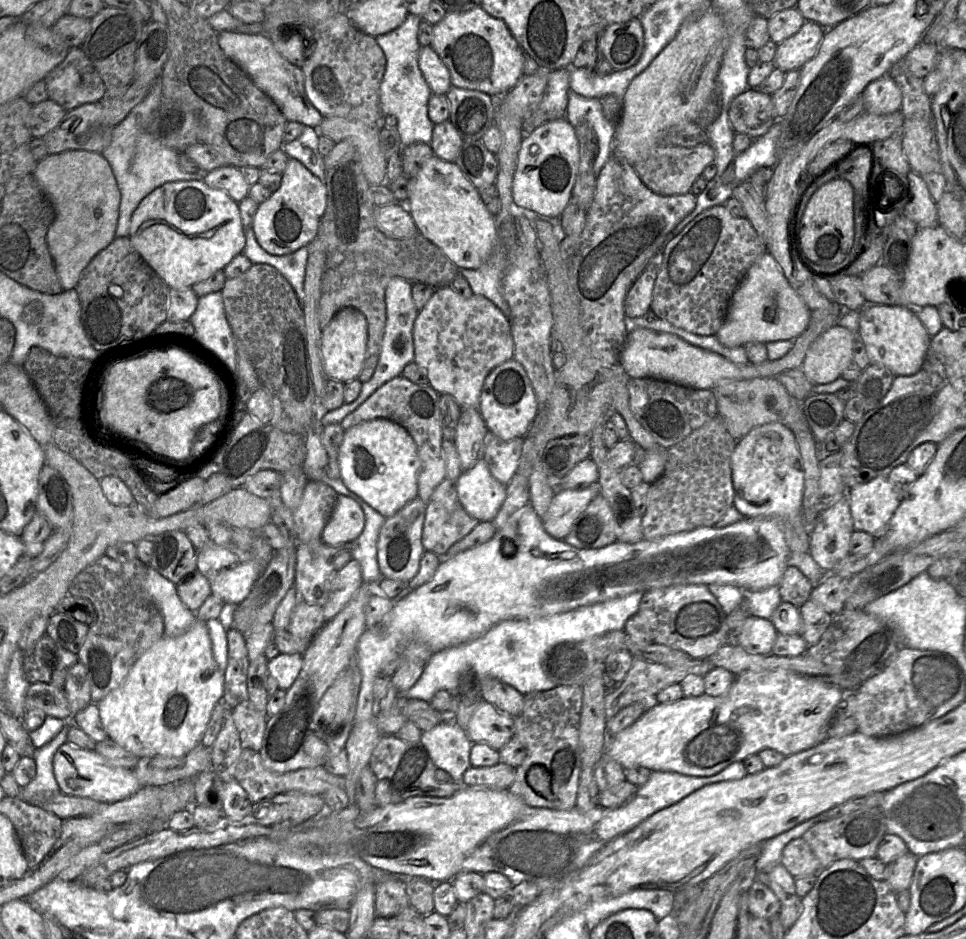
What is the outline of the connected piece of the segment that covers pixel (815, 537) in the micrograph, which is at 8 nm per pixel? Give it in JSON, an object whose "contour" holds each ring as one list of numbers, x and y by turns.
{"contour":[[844,495,824,510,810,534,810,554,823,572,830,571,849,555,850,538,854,531,849,501]]}

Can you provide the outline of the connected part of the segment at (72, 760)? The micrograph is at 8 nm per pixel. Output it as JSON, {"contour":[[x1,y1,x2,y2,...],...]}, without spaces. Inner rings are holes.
{"contour":[[61,745,53,756,53,773,61,793,85,797,101,803,113,803,126,799,143,786,133,768,115,767,94,750]]}

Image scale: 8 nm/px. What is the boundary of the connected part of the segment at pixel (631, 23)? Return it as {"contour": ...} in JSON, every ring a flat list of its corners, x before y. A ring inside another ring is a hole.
{"contour":[[640,18,609,25,600,37,604,58,614,70,636,64,644,50,644,32]]}

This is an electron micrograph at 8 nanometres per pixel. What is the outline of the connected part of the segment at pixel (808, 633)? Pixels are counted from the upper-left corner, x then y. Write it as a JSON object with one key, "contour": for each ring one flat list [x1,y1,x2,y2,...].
{"contour":[[809,599,798,609,801,617,800,635,808,646,815,645,830,625,832,615]]}

